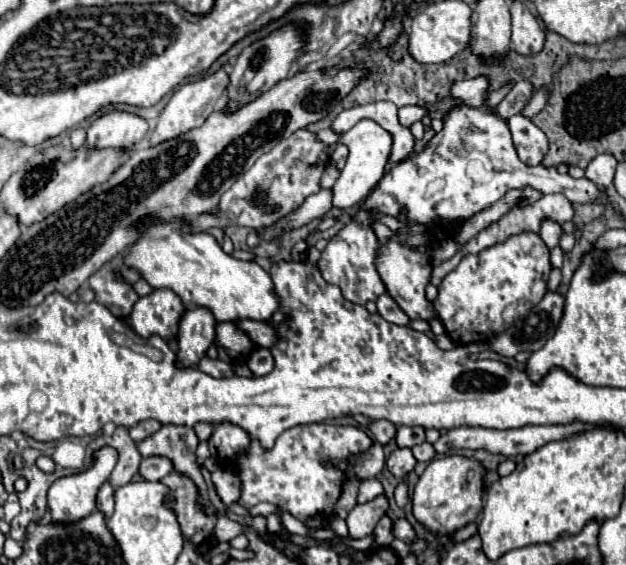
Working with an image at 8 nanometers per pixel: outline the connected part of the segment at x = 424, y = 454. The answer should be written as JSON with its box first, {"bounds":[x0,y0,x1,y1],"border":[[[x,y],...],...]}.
{"bounds":[412,443,436,463],"border":[[[422,443],[422,445],[416,445],[416,447],[412,447],[412,453],[414,453],[414,457],[418,459],[418,461],[424,461],[424,463],[428,463],[428,461],[432,461],[434,457],[436,457],[436,451],[434,451],[434,447],[430,445],[430,443]]]}

